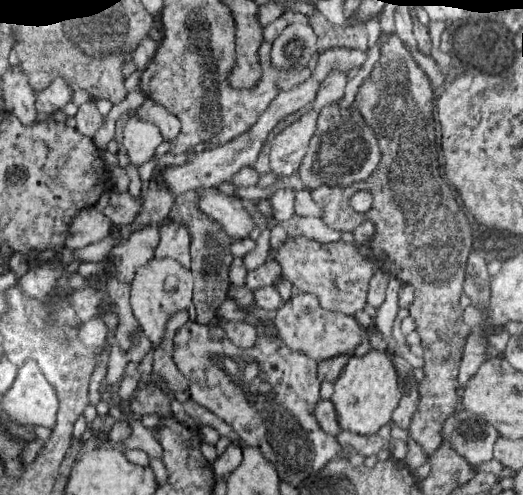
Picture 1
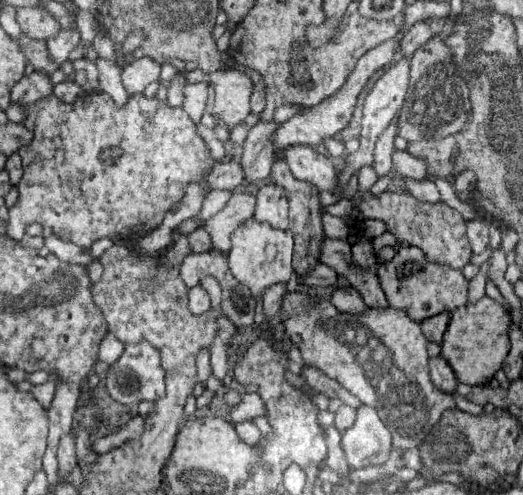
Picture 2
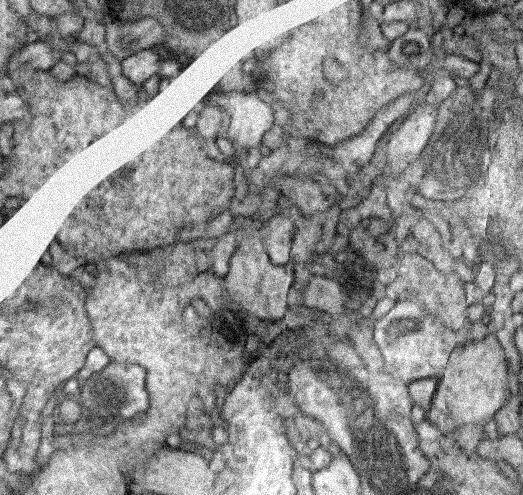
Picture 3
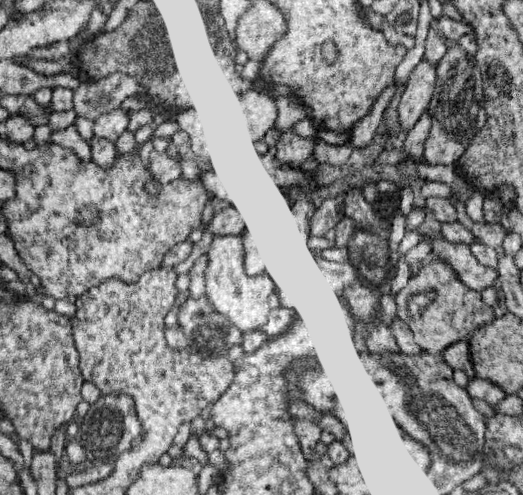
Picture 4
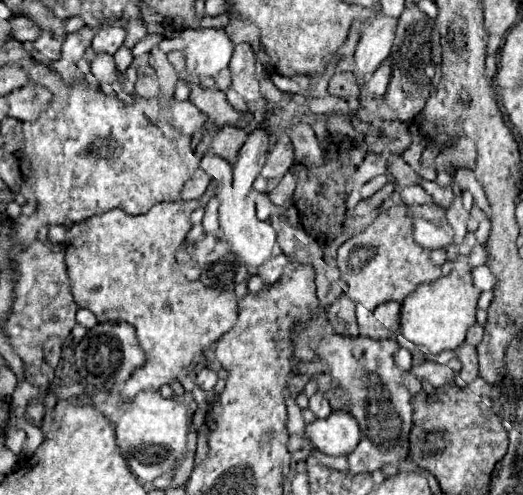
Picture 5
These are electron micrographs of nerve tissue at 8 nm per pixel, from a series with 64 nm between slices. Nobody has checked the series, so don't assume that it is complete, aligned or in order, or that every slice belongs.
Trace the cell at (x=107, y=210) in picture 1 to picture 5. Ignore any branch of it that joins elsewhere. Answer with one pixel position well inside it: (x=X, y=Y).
(x=231, y=139)

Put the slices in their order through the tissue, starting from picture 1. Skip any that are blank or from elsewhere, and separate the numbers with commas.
1, 2, 3, 4, 5

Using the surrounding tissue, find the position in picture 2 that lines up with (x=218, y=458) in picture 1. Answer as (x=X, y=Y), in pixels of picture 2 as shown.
(x=329, y=420)

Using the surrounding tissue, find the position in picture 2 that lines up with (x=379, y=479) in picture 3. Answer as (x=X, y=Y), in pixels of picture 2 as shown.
(x=406, y=426)

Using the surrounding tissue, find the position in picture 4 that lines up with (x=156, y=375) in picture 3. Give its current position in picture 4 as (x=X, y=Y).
(x=142, y=401)

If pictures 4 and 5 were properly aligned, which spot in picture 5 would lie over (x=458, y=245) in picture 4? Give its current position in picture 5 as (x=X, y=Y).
(x=409, y=201)

